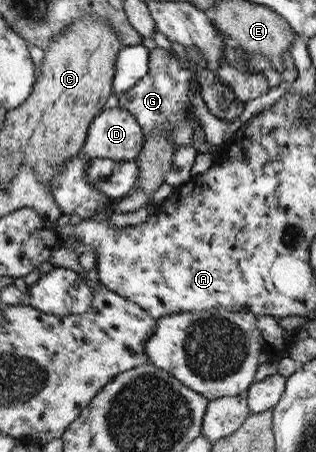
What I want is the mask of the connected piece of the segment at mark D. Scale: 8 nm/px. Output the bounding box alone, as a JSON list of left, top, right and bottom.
[83,104,145,161]

